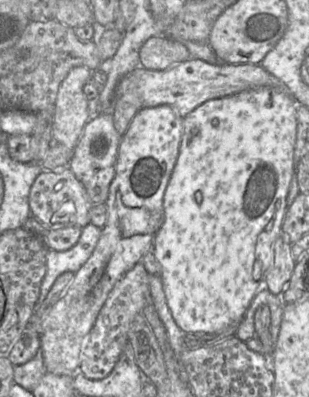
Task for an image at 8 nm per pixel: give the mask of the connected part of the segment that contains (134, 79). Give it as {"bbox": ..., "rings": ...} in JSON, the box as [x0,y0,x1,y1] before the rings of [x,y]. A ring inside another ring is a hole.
{"bbox":[116,58,284,119],"rings":[[[189,58],[165,70],[148,70],[138,66],[119,82],[116,100],[125,92],[136,92],[141,100],[141,108],[167,105],[184,119],[207,101],[259,87],[284,88],[282,83],[260,64],[209,64],[201,59]]]}

